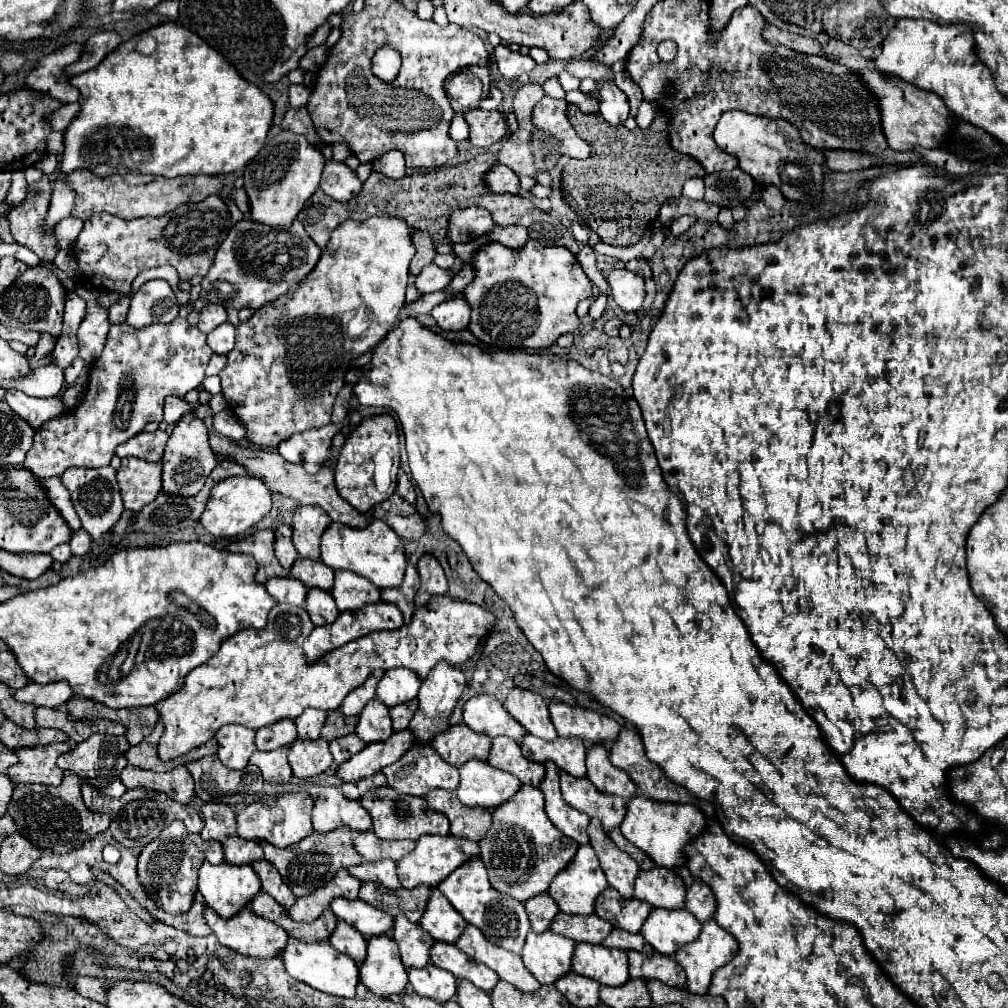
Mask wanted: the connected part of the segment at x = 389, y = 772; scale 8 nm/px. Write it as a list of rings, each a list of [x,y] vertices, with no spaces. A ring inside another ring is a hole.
[[[430,746],[410,748],[398,762],[390,764],[382,772],[386,774],[390,788],[420,798],[434,788],[454,792],[460,782],[458,768],[448,768],[448,764],[440,760],[440,754]]]

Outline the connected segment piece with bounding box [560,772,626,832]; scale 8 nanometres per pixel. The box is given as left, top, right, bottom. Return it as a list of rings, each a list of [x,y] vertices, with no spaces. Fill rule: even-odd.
[[[560,772],[560,784],[564,802],[588,814],[590,818],[598,818],[604,832],[610,832],[612,828],[622,824],[626,816],[626,802],[622,798],[606,796],[598,792],[588,778],[574,778],[566,772]]]

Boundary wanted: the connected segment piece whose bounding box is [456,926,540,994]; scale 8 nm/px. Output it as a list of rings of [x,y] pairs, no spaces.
[[[466,926],[464,936],[458,938],[456,946],[466,956],[470,956],[474,962],[480,962],[480,964],[486,964],[488,968],[492,968],[500,976],[500,980],[512,984],[520,992],[526,992],[526,994],[538,992],[540,984],[538,984],[536,978],[530,976],[530,972],[526,970],[522,958],[518,954],[506,952],[504,948],[500,948],[496,944],[490,944],[478,932],[476,926]]]

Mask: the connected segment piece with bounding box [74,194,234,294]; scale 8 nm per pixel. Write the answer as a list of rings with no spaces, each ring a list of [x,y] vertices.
[[[208,196],[202,202],[188,202],[182,204],[180,208],[172,210],[170,214],[164,214],[160,218],[136,218],[136,220],[122,220],[112,214],[92,214],[86,222],[84,228],[76,240],[76,258],[82,270],[82,276],[86,282],[92,282],[96,288],[102,288],[108,292],[108,284],[112,280],[120,280],[122,288],[120,294],[130,292],[130,284],[136,278],[136,272],[170,264],[178,270],[180,280],[190,280],[194,276],[206,276],[208,268],[212,266],[212,260],[216,256],[216,248],[220,248],[220,242],[224,242],[224,236],[228,236],[228,228],[232,228],[232,218],[228,212],[226,202],[222,196]]]

